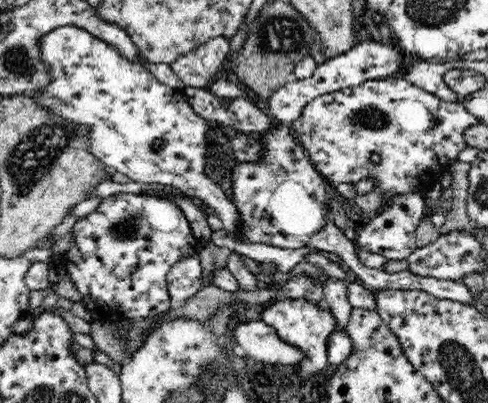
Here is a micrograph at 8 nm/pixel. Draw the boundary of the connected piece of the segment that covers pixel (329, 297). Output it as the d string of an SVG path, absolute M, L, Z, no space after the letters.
M330 278L330 281L322 283L321 304L333 312L337 320L337 331L345 331L353 307L349 302L347 285L344 285L338 278Z

